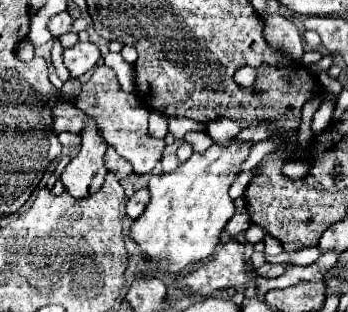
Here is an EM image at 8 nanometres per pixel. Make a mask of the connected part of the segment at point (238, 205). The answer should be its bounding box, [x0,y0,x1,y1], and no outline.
[225,197,251,237]

